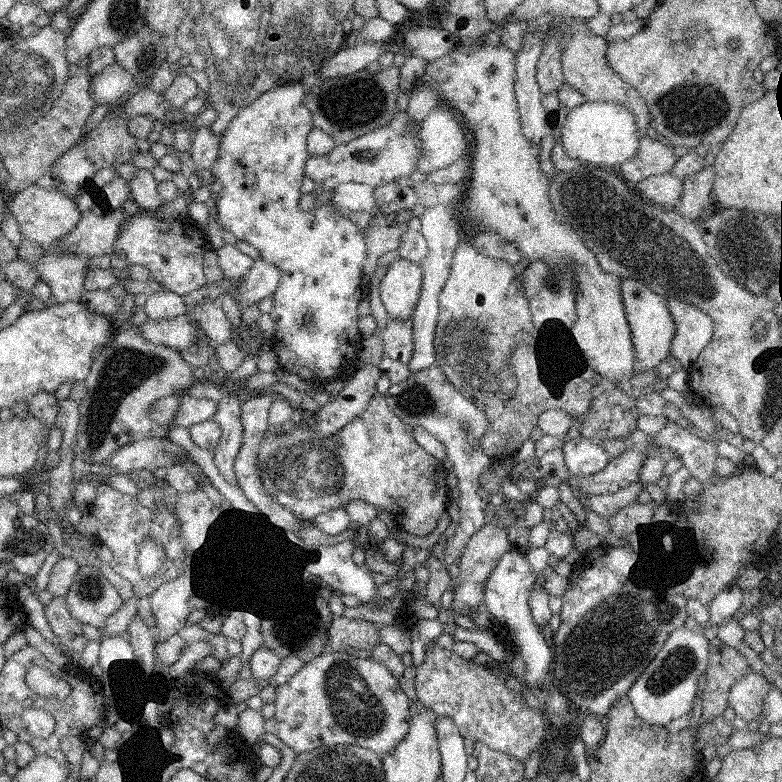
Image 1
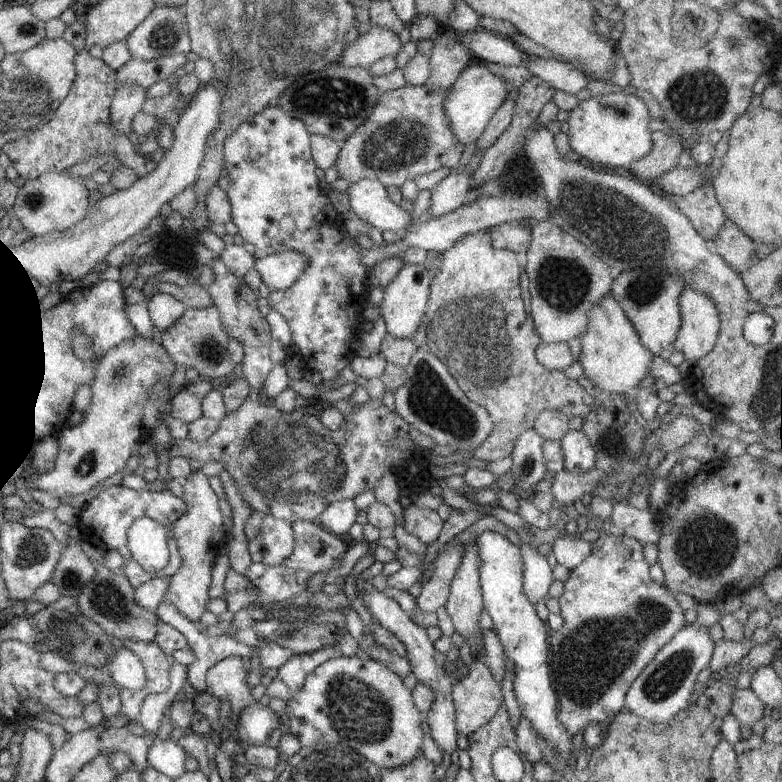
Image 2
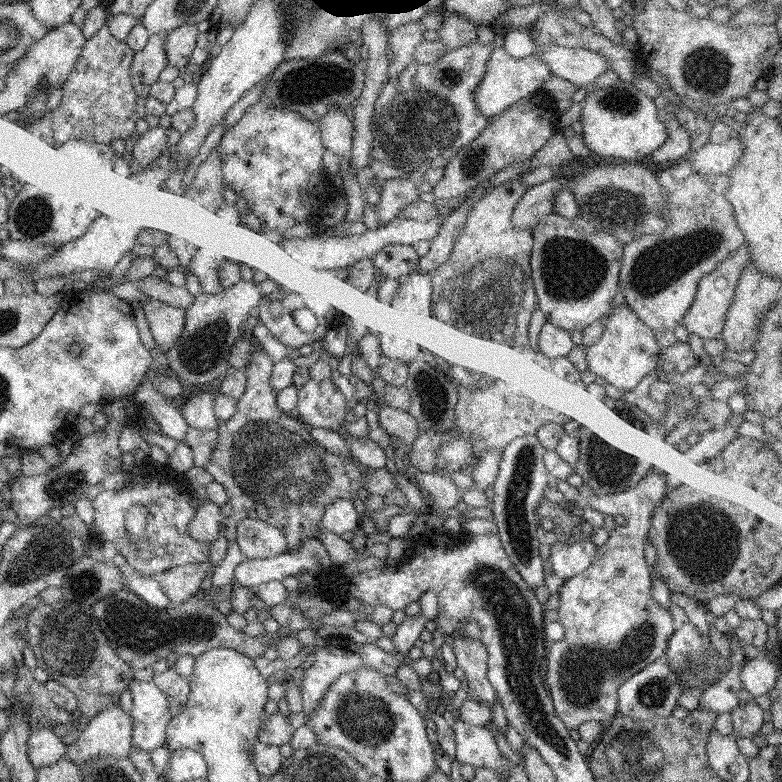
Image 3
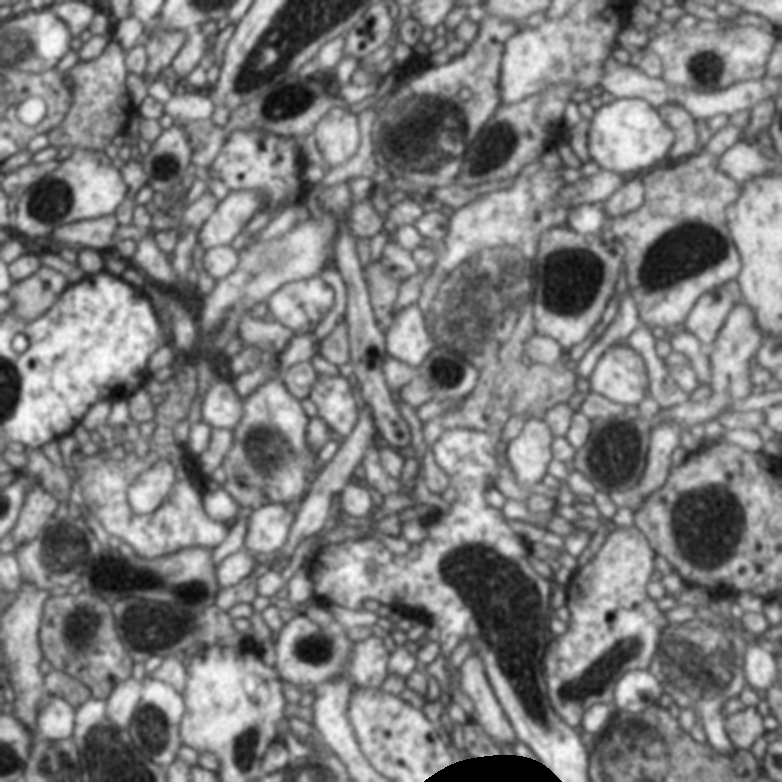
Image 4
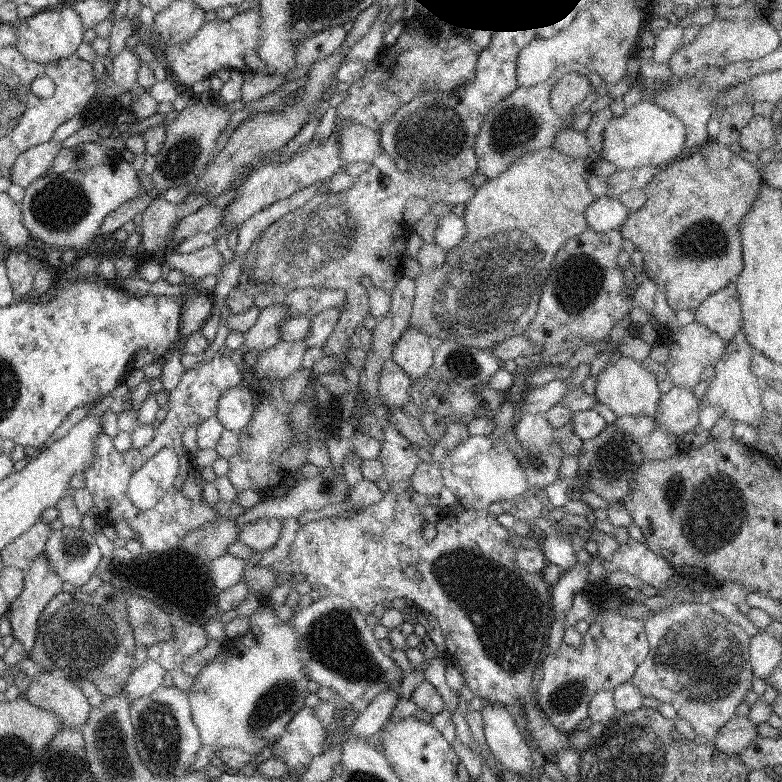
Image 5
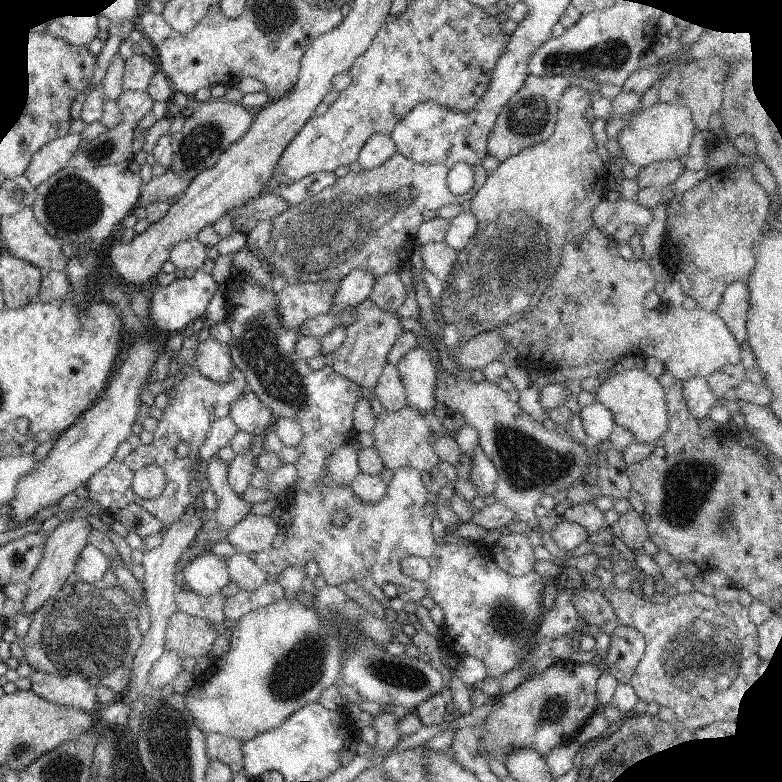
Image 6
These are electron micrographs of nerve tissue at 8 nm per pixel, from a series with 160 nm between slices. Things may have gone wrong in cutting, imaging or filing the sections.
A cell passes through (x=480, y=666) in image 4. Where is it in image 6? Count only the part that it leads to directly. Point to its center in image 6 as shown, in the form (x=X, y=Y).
(x=526, y=765)

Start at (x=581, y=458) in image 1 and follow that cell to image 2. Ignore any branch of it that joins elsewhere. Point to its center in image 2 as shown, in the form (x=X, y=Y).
(x=579, y=457)

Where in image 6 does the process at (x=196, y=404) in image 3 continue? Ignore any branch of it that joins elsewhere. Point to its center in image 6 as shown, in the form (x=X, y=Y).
(x=253, y=417)

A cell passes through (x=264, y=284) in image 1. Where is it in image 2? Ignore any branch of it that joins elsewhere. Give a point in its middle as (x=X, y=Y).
(x=279, y=271)

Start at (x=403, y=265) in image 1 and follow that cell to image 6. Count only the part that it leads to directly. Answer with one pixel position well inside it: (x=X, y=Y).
(x=418, y=370)

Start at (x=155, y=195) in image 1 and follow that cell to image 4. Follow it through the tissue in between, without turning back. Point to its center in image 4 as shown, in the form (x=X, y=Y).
(x=101, y=108)

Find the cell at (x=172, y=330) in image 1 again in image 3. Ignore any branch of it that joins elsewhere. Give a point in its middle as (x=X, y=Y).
(x=213, y=324)

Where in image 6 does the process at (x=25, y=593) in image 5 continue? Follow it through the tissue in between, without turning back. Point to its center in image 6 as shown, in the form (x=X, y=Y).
(x=61, y=557)

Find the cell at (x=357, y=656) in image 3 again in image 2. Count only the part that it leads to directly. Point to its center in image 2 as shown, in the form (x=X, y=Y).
(x=295, y=672)

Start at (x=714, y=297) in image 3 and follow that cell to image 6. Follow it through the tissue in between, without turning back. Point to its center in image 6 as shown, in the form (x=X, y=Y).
(x=735, y=305)

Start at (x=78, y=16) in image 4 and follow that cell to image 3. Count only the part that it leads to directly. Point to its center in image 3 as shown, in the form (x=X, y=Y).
(x=54, y=7)

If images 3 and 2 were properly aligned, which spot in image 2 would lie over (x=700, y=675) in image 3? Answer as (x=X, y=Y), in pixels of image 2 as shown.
(x=702, y=672)

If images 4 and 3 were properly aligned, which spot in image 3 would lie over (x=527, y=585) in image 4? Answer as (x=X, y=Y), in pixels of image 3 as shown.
(x=523, y=592)

